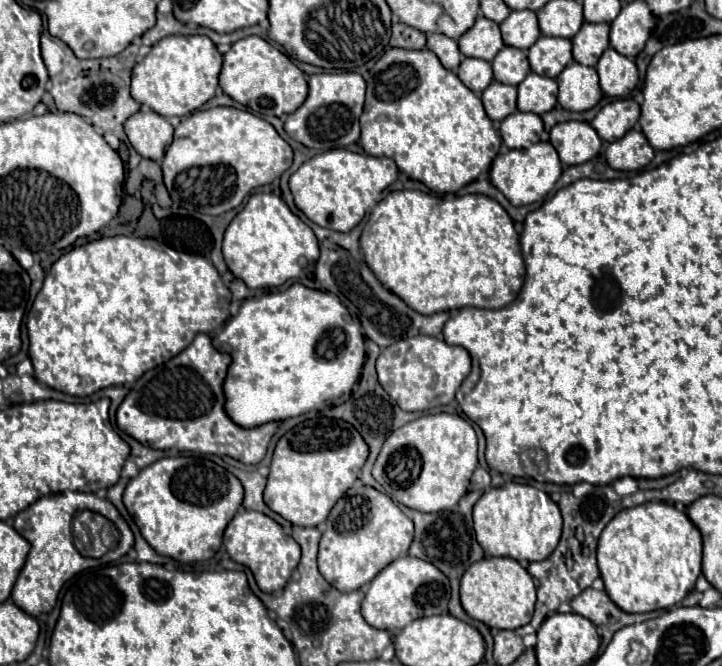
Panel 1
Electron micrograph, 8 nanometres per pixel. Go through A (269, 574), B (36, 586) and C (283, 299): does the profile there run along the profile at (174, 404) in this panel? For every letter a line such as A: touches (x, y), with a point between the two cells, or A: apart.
A: apart
B: apart
C: touches (224, 392)

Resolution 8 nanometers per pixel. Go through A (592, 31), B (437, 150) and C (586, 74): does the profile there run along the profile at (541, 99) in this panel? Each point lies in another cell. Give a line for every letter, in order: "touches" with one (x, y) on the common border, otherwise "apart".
A: apart
B: apart
C: touches (557, 90)

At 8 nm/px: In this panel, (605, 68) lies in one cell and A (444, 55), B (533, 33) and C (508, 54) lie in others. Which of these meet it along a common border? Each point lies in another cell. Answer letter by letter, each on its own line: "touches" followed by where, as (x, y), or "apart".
A: apart
B: apart
C: apart

